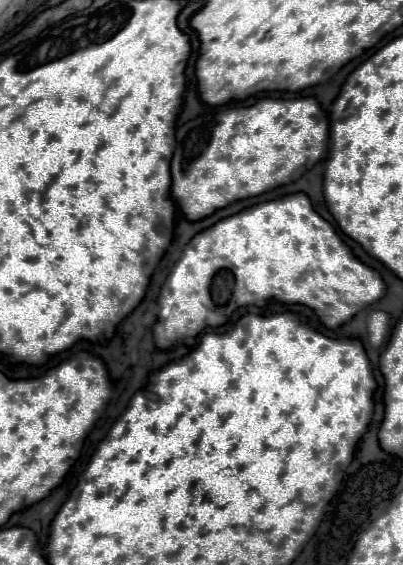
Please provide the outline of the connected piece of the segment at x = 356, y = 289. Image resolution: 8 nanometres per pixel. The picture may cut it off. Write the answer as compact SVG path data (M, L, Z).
M303 193L259 203L233 217L221 219L213 227L195 235L175 265L177 267L173 267L157 299L157 317L161 319L155 323L153 337L159 349L171 349L173 345L191 347L197 335L207 327L221 327L241 307L265 307L271 297L283 305L305 305L315 311L327 329L337 329L361 307L375 303L385 291L381 277L353 257L351 249L341 241L335 229L313 211L311 201Z

